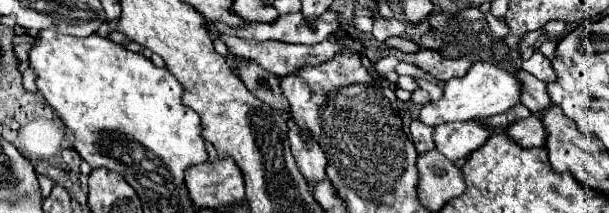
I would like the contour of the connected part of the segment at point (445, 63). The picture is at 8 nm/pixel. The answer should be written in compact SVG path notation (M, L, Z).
M392 48L388 54L384 56L394 56L398 58L400 62L408 62L408 64L414 64L418 68L422 68L424 72L428 72L432 78L436 80L450 80L454 76L464 76L468 72L468 68L472 66L472 58L466 56L466 58L456 58L456 60L450 60L450 58L444 58L440 52L436 50L420 50L416 54L404 54L396 48Z

